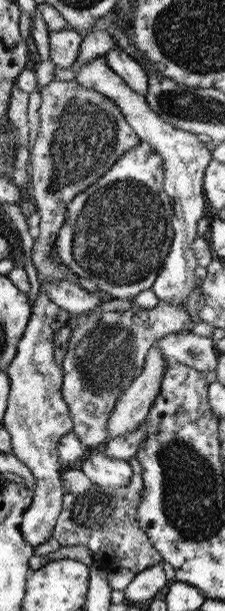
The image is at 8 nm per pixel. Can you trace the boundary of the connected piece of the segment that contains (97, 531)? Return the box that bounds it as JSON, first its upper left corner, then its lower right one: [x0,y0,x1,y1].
[50,457,162,573]

